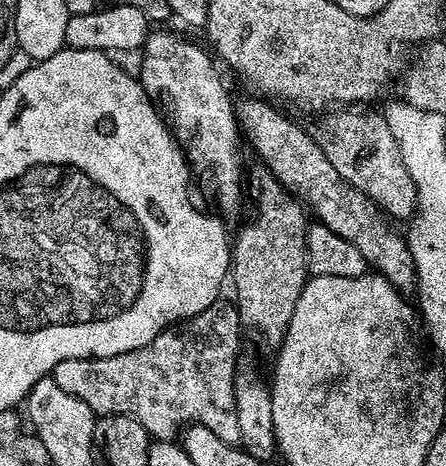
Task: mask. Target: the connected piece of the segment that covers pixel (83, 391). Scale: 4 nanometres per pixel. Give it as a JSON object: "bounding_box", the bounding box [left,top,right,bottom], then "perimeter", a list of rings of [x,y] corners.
{"bounding_box":[51,300,243,444],"perimeter":[[[218,300],[212,306],[208,306],[203,312],[199,312],[195,316],[168,326],[162,334],[155,336],[155,340],[151,340],[151,344],[143,344],[143,348],[135,348],[131,352],[123,352],[119,356],[111,356],[110,358],[59,360],[59,364],[55,364],[51,376],[55,380],[55,384],[59,384],[59,388],[63,388],[63,392],[71,392],[71,396],[79,396],[79,400],[83,400],[83,404],[87,404],[87,408],[91,408],[94,415],[129,414],[135,420],[139,420],[139,424],[143,424],[143,428],[149,433],[150,439],[173,440],[182,433],[183,428],[188,427],[190,424],[196,424],[198,426],[211,428],[211,432],[215,432],[215,436],[219,436],[219,440],[230,444],[237,444],[239,443],[239,416],[235,416],[233,375],[239,365],[237,353],[241,350],[241,333],[243,333],[243,327],[241,324],[240,310],[237,309],[232,301],[224,302],[224,300]]]}

